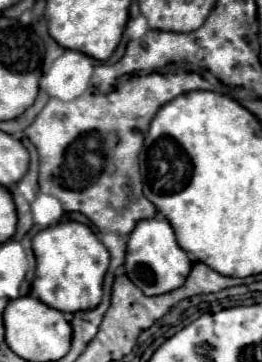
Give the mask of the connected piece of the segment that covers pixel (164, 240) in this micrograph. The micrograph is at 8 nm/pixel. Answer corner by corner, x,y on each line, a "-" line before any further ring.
156,216
150,220
140,220
136,224
136,228
132,230
130,240
128,240
124,268
126,268
128,278
146,296
158,296
158,294
166,294
166,292
180,288
192,270
192,262
190,262
188,254
178,246
170,222
162,216

